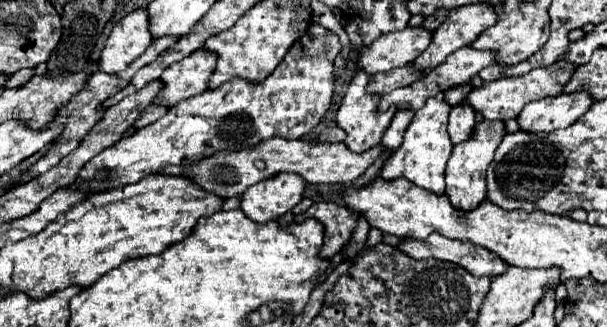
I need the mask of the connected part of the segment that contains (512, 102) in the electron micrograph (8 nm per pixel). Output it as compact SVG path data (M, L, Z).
M554 62L552 66L536 68L536 70L528 72L526 76L520 76L520 78L502 78L502 80L488 82L488 84L484 82L480 88L472 88L470 94L462 100L462 104L464 102L470 104L486 120L502 120L504 122L508 118L516 118L520 114L522 106L526 106L528 102L562 94L562 88L570 80L572 74L574 74L572 66L560 66L560 62Z

